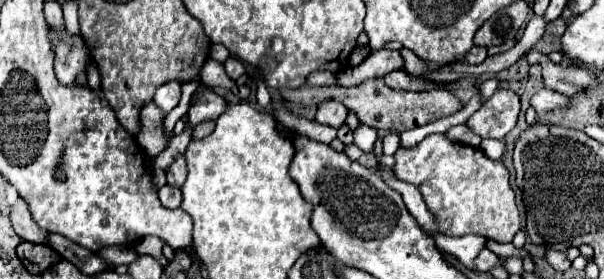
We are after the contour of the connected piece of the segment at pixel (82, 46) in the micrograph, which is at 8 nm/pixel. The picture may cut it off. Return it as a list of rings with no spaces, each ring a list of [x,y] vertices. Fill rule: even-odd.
[[[50,29],[50,39],[52,39],[54,51],[56,51],[56,59],[54,59],[56,75],[60,77],[60,81],[64,85],[70,85],[76,81],[76,75],[80,71],[86,71],[86,63],[90,57],[88,45],[82,37],[72,37],[66,31],[62,37],[58,37]]]

